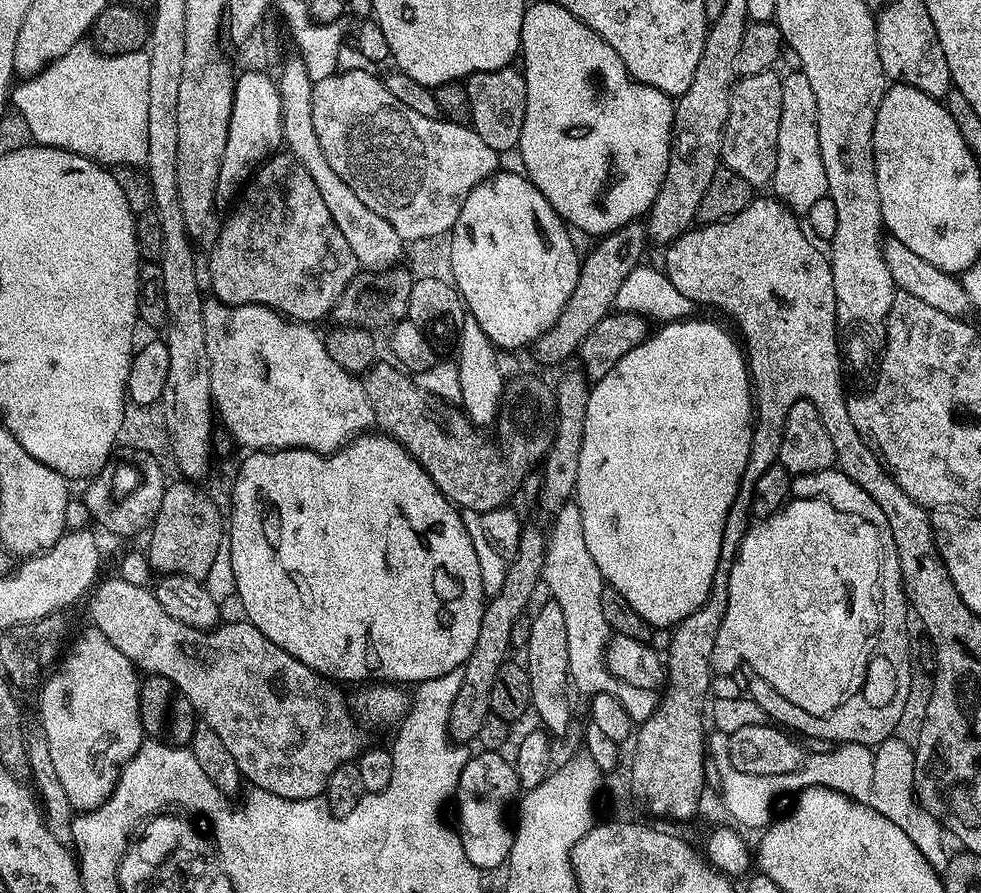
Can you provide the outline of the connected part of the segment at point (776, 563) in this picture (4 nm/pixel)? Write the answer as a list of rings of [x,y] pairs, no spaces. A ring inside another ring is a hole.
[[[795,498],[789,499],[788,503],[775,512],[770,518],[755,521],[755,523],[749,527],[748,533],[742,538],[742,546],[738,550],[738,554],[734,558],[734,566],[730,570],[730,598],[726,602],[726,614],[724,615],[725,620],[722,622],[722,626],[718,626],[718,638],[714,638],[714,650],[712,651],[713,673],[715,673],[717,677],[728,676],[732,671],[735,670],[735,668],[740,668],[743,666],[743,664],[749,664],[749,666],[752,667],[751,671],[755,673],[755,675],[766,678],[766,682],[770,682],[770,686],[774,686],[774,690],[778,690],[778,694],[782,694],[782,698],[786,698],[790,702],[794,702],[794,706],[798,706],[802,710],[806,710],[806,714],[808,716],[829,716],[829,714],[831,714],[835,708],[842,706],[842,702],[846,702],[851,696],[855,696],[856,693],[864,687],[865,680],[869,679],[870,661],[874,651],[874,641],[877,639],[877,637],[875,638],[876,631],[879,630],[880,624],[882,628],[882,609],[878,603],[878,585],[881,583],[881,580],[882,553],[880,551],[880,539],[876,533],[875,526],[873,526],[870,522],[866,522],[862,518],[858,518],[854,514],[850,514],[849,512],[840,512],[834,506],[830,506],[827,502],[825,502],[825,500],[798,500]],[[768,588],[770,588],[770,594],[772,594],[772,598],[774,598],[774,594],[776,594],[776,600],[780,600],[780,608],[800,608],[798,616],[778,616],[778,614],[772,614],[772,616],[768,616],[768,612],[764,610],[764,600],[768,600],[768,596],[764,596],[764,594],[768,594]]]

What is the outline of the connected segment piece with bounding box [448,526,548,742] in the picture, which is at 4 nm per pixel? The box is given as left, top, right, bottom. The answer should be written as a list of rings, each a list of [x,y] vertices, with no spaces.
[[[521,527],[520,537],[518,538],[518,550],[507,561],[505,577],[502,581],[501,589],[490,596],[485,603],[484,613],[482,614],[482,626],[478,628],[478,642],[470,654],[467,664],[462,669],[462,686],[458,686],[458,698],[454,700],[454,706],[448,715],[448,735],[453,741],[468,742],[475,741],[482,730],[482,722],[490,715],[490,690],[494,690],[494,677],[498,675],[498,670],[509,659],[508,651],[512,648],[512,635],[516,632],[516,623],[520,620],[520,615],[524,612],[524,607],[532,600],[532,595],[542,584],[544,574],[544,559],[546,558],[547,537],[543,531],[539,532],[536,528]]]

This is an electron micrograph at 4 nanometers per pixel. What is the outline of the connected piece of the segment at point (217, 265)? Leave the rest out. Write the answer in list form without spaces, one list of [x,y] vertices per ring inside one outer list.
[[[291,152],[269,156],[247,188],[244,201],[225,222],[216,249],[211,249],[211,295],[223,304],[261,304],[302,324],[317,322],[339,305],[348,283],[356,279],[354,250],[334,226],[310,170]]]

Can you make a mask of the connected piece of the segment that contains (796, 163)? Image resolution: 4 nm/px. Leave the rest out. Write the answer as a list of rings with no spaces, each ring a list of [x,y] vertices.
[[[802,71],[790,74],[782,79],[782,114],[778,124],[777,166],[770,181],[775,199],[783,200],[793,212],[806,214],[814,202],[828,194],[826,186],[826,166],[822,166],[822,150],[818,150],[818,102],[814,99],[814,90]]]

